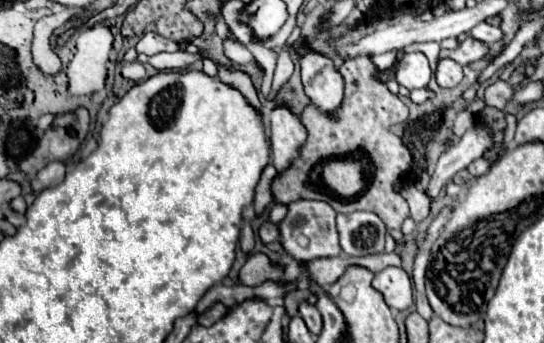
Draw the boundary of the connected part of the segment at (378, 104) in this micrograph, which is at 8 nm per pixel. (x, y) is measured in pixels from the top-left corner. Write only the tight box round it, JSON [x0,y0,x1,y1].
[271,57,411,229]

